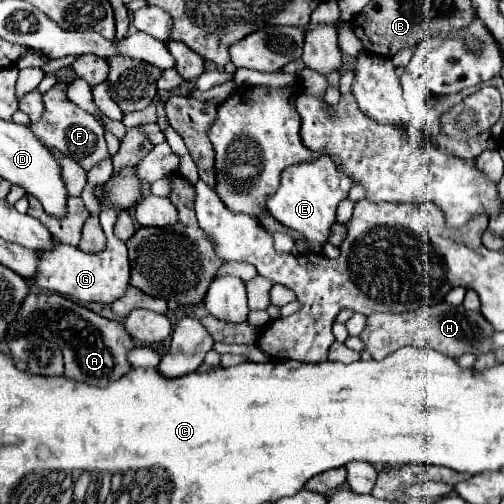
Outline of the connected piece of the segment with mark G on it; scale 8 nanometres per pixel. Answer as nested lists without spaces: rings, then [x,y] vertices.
[[[107,206],[107,210],[101,210],[99,213],[100,224],[107,234],[107,250],[99,254],[85,254],[79,248],[57,244],[51,252],[39,254],[39,274],[35,276],[35,284],[41,290],[57,292],[61,296],[69,296],[71,300],[79,300],[79,302],[113,304],[115,300],[119,300],[127,292],[129,276],[131,276],[127,246],[123,240],[119,240],[113,234],[113,224],[119,212],[121,210],[111,210],[111,206]]]

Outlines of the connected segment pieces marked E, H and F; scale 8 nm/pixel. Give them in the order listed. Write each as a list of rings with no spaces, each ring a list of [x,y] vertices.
[[[325,156],[303,166],[287,168],[283,172],[281,186],[269,198],[267,208],[277,222],[299,232],[311,244],[311,252],[321,254],[331,234],[331,226],[337,220],[337,204],[347,198],[351,186],[353,180],[343,170],[339,170],[339,166],[333,162],[331,156]]]
[[[439,302],[433,308],[421,308],[413,314],[371,314],[367,316],[367,326],[361,332],[365,350],[371,352],[373,360],[383,360],[387,354],[403,348],[431,348],[449,358],[459,358],[463,354],[483,356],[493,352],[495,328],[483,318],[481,312],[469,312],[463,306],[449,306]]]
[[[59,82],[49,92],[43,94],[43,104],[45,104],[43,118],[37,124],[31,124],[31,130],[37,138],[47,142],[47,146],[59,150],[63,156],[69,156],[71,160],[81,164],[85,170],[91,170],[97,162],[101,162],[109,156],[105,138],[103,138],[105,130],[99,122],[95,122],[95,118],[91,114],[87,114],[85,110],[81,110],[79,106],[75,106],[73,102],[67,100],[65,88],[67,86],[63,82]]]

